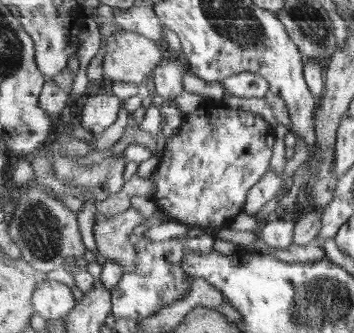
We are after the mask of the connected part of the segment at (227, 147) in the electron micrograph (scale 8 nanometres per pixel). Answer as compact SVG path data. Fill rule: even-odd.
M225 105L221 107L198 107L189 112L180 132L166 142L164 157L159 162L153 177L156 188L151 196L173 220L188 226L220 229L229 227L234 217L244 211L249 190L263 181L262 177L271 167L274 127L259 115L249 111L235 110Z

